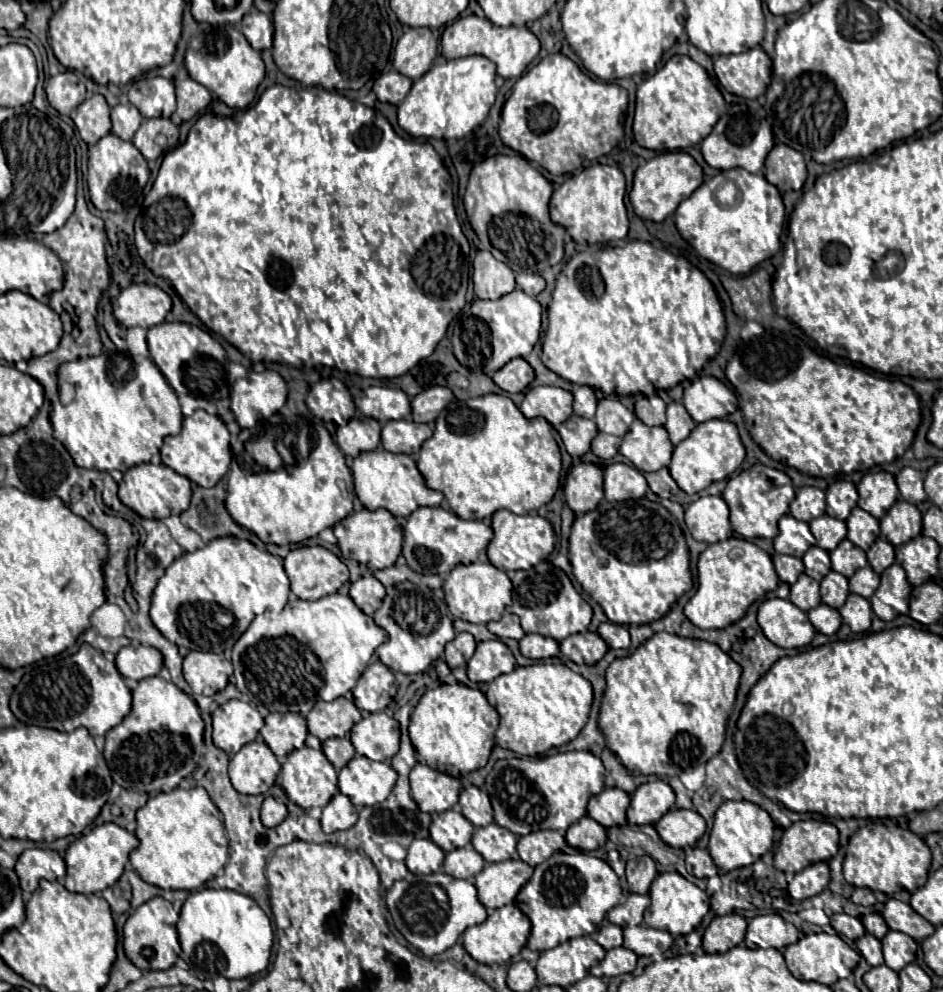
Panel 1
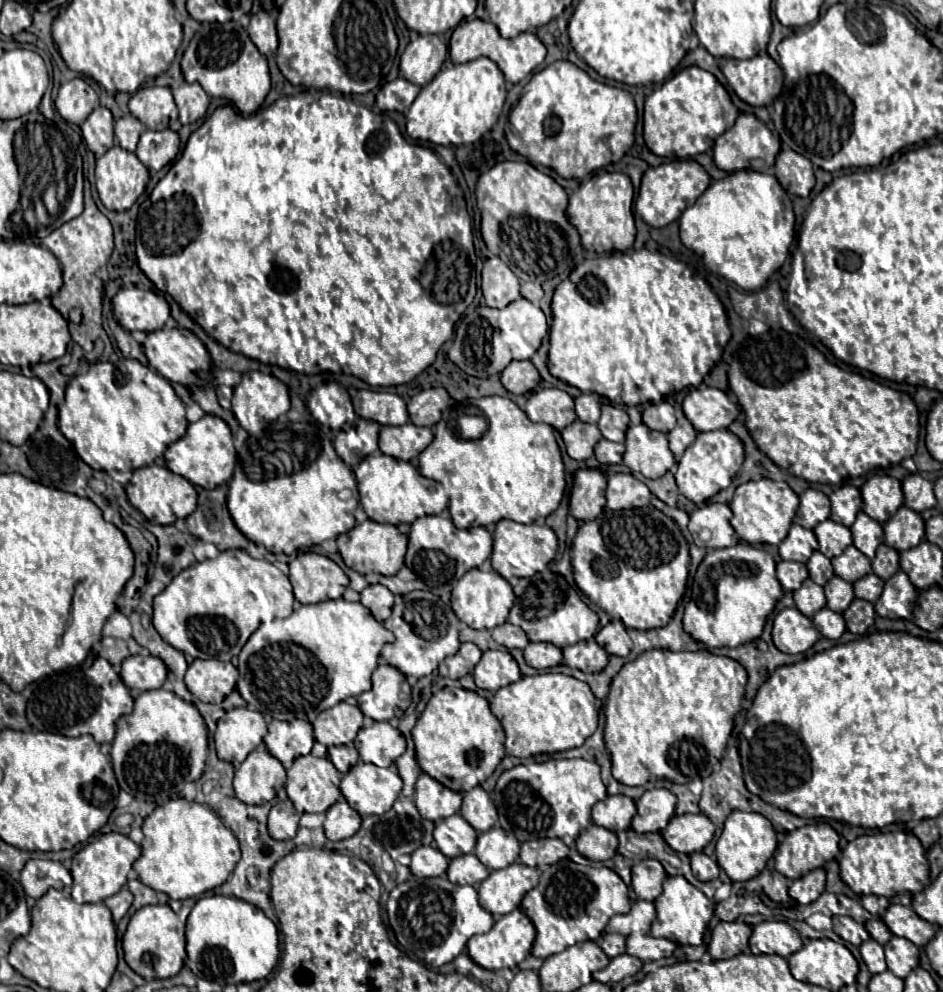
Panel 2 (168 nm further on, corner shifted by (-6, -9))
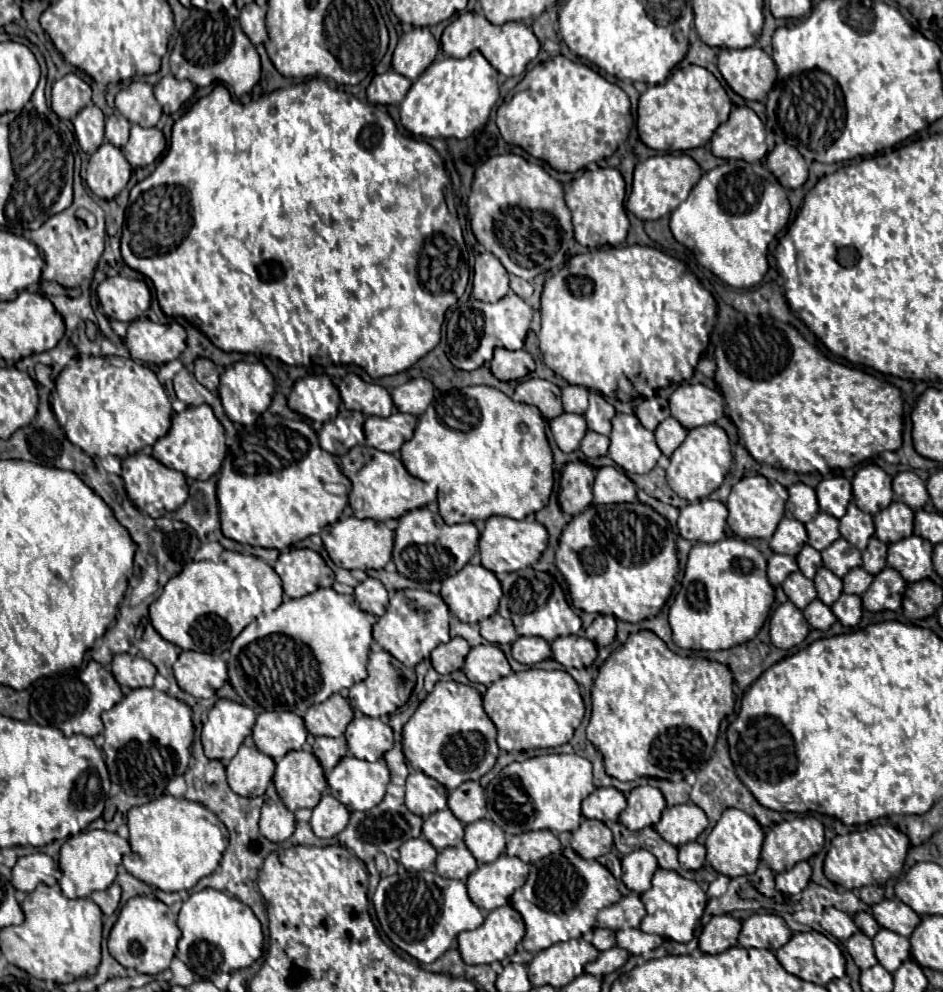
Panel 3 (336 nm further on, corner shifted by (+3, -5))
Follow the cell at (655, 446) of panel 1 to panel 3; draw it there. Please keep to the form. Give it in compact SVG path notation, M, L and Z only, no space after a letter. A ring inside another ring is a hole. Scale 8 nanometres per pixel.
M618 413L612 419L608 455L628 473L648 473L662 453L654 433L644 429L634 413Z

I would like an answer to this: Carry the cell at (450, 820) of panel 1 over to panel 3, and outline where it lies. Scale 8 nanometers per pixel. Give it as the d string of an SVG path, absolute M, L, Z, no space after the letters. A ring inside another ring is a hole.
M450 809L432 813L424 821L422 835L436 847L436 851L464 845L464 825L454 817Z

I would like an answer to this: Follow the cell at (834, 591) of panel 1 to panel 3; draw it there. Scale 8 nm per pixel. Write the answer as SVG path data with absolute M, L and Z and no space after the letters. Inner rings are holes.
M820 567L816 571L814 585L816 585L816 591L818 591L818 599L822 603L826 603L826 605L832 605L840 597L840 593L842 593L842 579L836 577L826 567Z

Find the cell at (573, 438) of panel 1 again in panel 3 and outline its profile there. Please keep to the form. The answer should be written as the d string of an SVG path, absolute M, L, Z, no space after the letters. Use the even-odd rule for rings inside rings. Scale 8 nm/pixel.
M562 413L562 415L558 415L556 419L550 421L550 429L552 429L556 445L564 453L572 453L574 449L578 449L584 433L588 431L584 417L576 415L576 413Z

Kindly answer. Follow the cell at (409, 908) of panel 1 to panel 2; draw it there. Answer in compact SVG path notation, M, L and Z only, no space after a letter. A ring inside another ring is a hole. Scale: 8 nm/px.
M411 877L409 881L397 885L389 893L387 915L397 941L403 947L409 947L415 957L429 967L451 963L463 951L469 937L487 933L493 927L493 917L479 905L477 891L471 885L455 887L447 877Z

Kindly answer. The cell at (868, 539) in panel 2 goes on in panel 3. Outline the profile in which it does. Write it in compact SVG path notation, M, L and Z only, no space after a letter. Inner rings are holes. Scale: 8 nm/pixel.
M850 503L846 515L840 519L840 533L846 541L850 541L860 551L864 551L868 545L868 539L874 535L872 515L860 511L854 503Z

